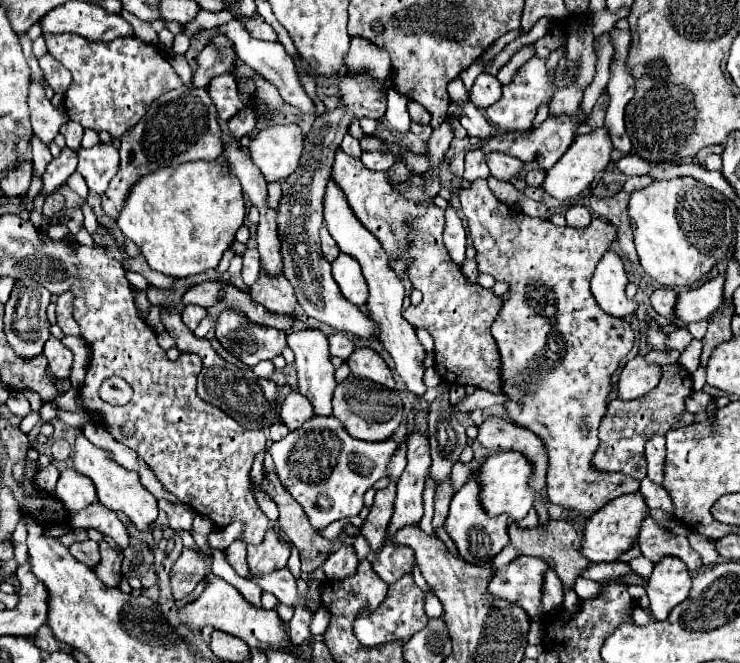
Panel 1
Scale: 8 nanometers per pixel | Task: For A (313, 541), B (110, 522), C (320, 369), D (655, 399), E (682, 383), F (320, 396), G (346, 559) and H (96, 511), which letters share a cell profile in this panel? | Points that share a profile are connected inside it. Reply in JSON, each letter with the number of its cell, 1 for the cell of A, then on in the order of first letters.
{"A":1,"B":2,"C":3,"D":4,"E":4,"F":3,"G":5,"H":2}

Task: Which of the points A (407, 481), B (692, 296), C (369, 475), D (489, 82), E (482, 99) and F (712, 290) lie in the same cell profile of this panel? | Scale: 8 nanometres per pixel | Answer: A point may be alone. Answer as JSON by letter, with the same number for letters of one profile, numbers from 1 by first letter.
{"A":1,"B":2,"C":3,"D":4,"E":4,"F":2}

